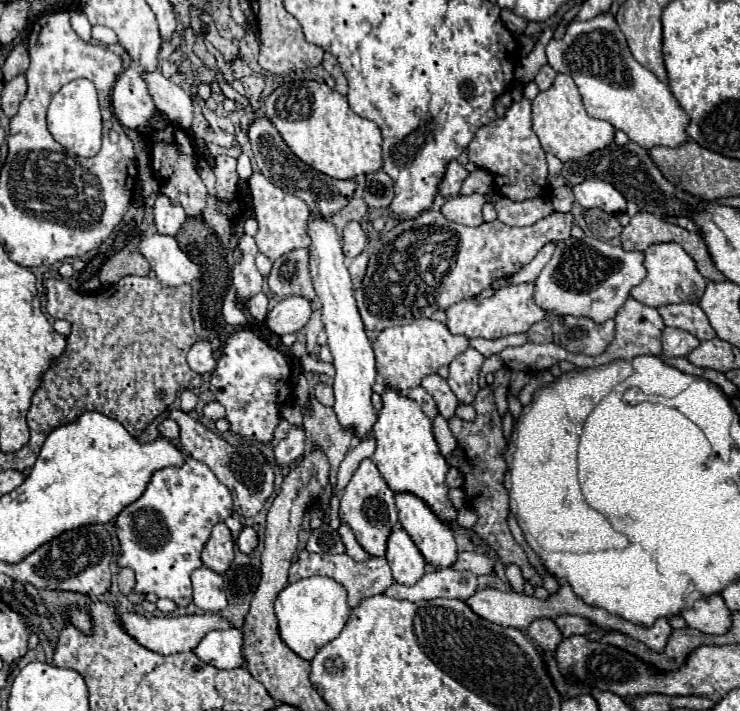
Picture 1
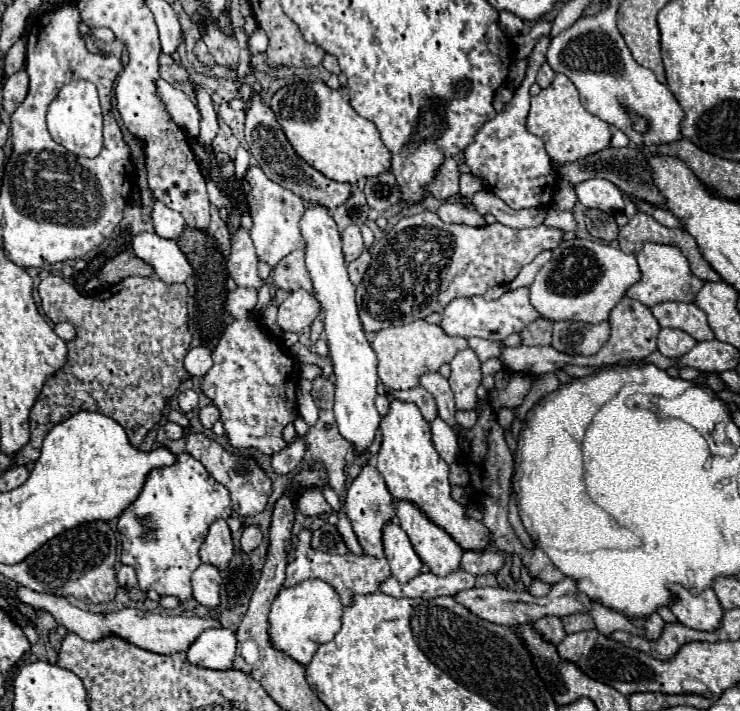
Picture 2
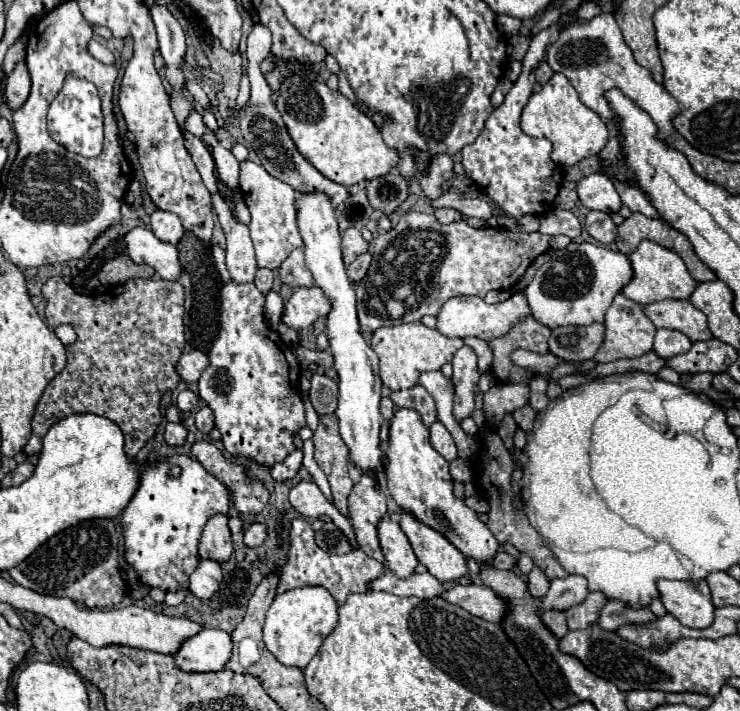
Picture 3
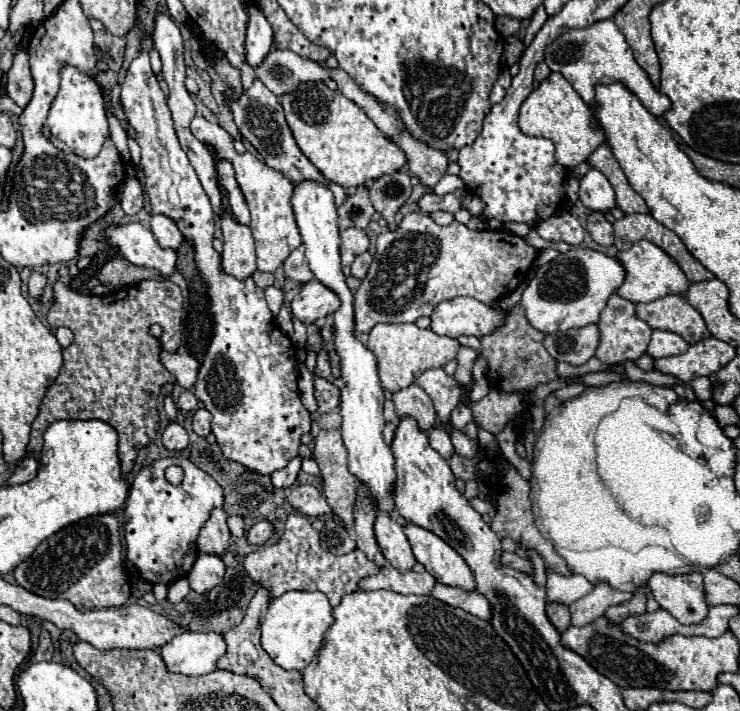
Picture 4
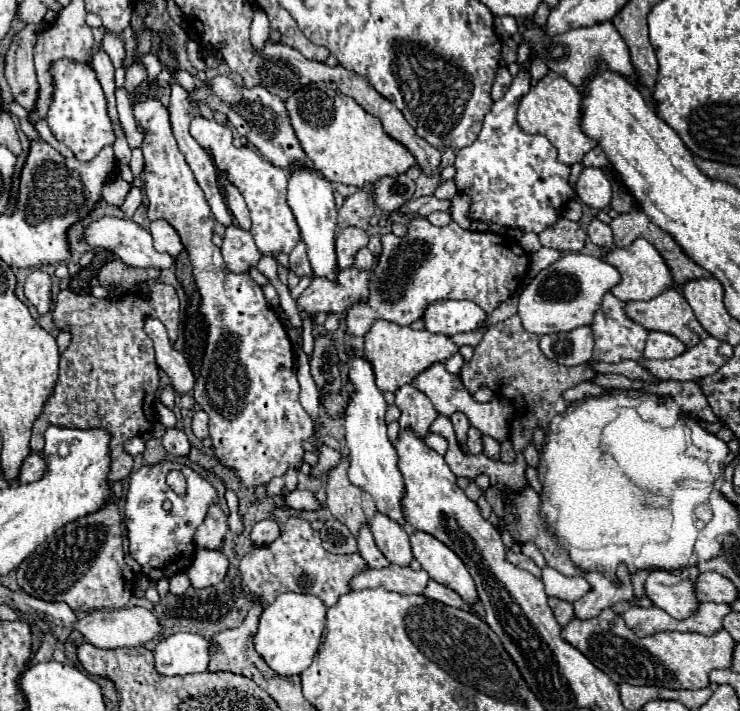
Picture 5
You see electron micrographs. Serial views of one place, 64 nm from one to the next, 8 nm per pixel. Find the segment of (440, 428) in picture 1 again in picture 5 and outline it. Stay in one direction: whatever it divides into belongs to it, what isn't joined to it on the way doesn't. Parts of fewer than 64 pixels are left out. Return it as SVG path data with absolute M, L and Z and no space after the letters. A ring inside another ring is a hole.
M428 432L428 436L424 438L424 442L426 442L426 446L428 446L428 448L432 448L434 452L438 452L440 456L444 456L444 454L446 454L448 444L446 444L446 440L444 440L440 434L432 434L432 432Z

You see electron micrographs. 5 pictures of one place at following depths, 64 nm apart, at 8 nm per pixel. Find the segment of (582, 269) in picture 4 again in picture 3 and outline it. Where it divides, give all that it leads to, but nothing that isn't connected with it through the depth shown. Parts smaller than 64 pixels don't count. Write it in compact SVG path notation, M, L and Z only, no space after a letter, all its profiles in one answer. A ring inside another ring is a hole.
M570 242L566 250L556 250L548 262L544 262L534 280L526 286L524 294L530 306L530 314L546 328L558 326L588 326L602 322L606 308L614 296L630 282L632 266L620 252L612 252L600 244Z

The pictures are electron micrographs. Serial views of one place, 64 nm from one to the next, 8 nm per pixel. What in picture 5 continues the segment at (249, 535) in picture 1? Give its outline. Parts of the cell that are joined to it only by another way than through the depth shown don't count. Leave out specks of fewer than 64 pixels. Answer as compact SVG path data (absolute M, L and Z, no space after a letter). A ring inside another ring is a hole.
M272 518L258 522L258 524L252 528L252 534L250 534L250 538L252 538L252 542L254 542L256 546L272 544L278 536L280 536L280 526L278 526L278 522L272 520Z

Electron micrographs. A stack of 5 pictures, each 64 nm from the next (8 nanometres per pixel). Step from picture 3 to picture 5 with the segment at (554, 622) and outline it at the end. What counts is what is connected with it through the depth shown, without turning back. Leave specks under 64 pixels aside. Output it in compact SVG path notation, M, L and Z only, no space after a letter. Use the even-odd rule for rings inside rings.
M550 598L548 604L550 604L550 608L552 608L552 612L554 612L554 616L556 616L556 620L558 620L560 626L566 626L574 618L570 602L560 600L560 598Z

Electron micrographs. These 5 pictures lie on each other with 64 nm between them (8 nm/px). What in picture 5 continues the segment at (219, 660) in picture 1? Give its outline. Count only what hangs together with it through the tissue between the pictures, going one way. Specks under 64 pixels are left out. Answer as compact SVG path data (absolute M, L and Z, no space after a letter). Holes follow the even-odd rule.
M172 634L154 648L154 668L162 676L196 674L208 668L210 640L198 634Z

